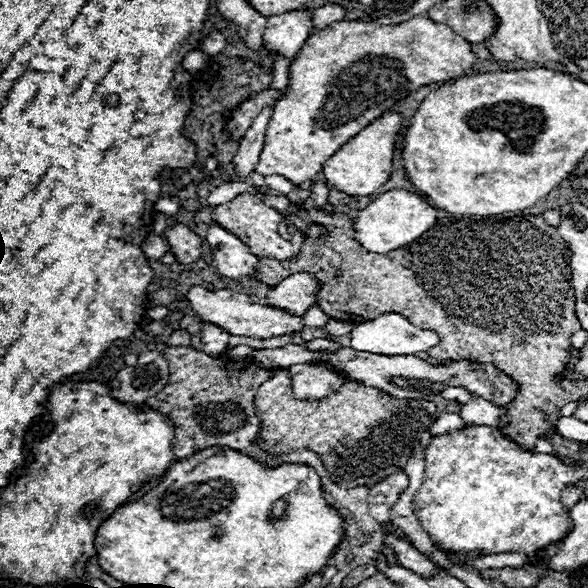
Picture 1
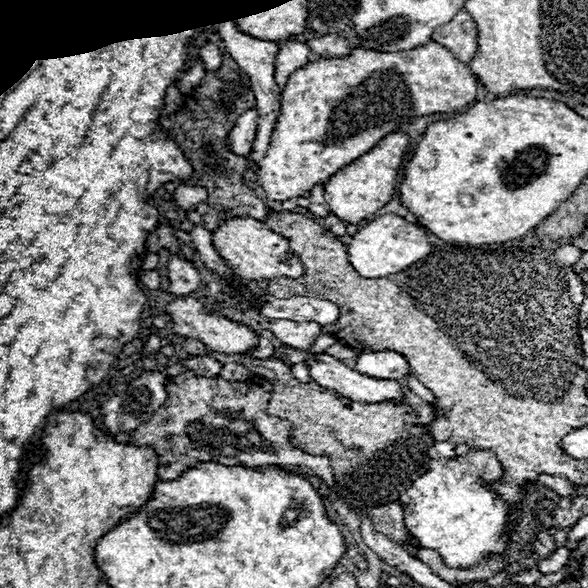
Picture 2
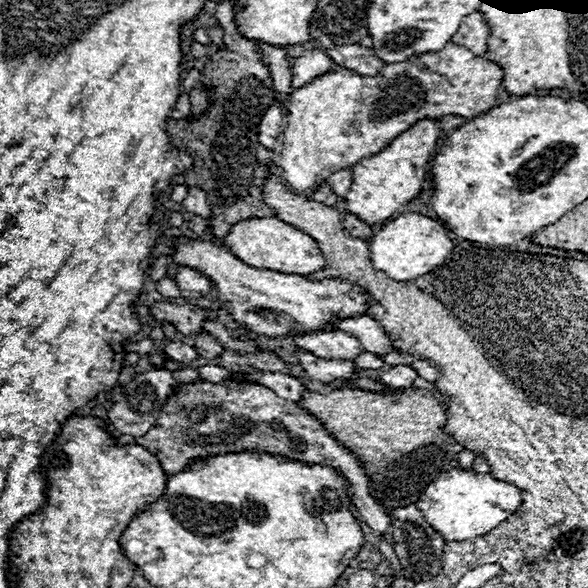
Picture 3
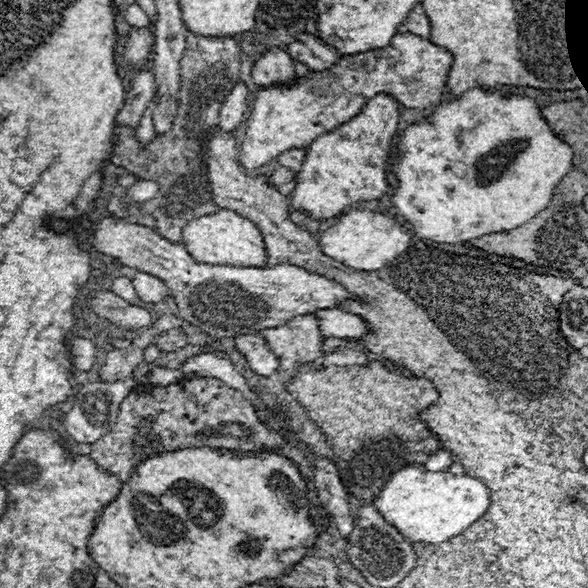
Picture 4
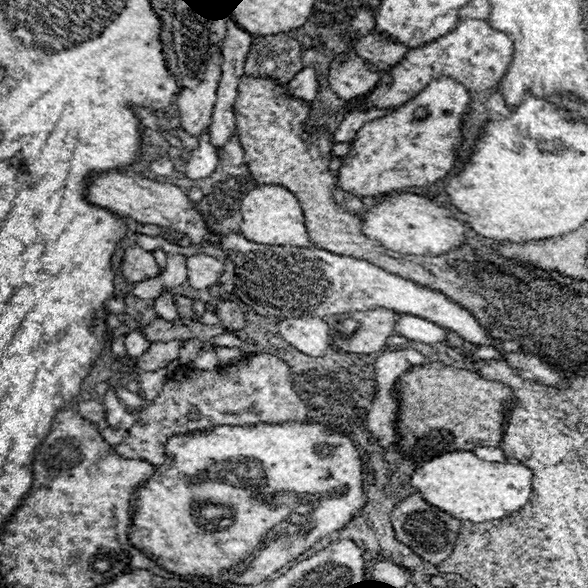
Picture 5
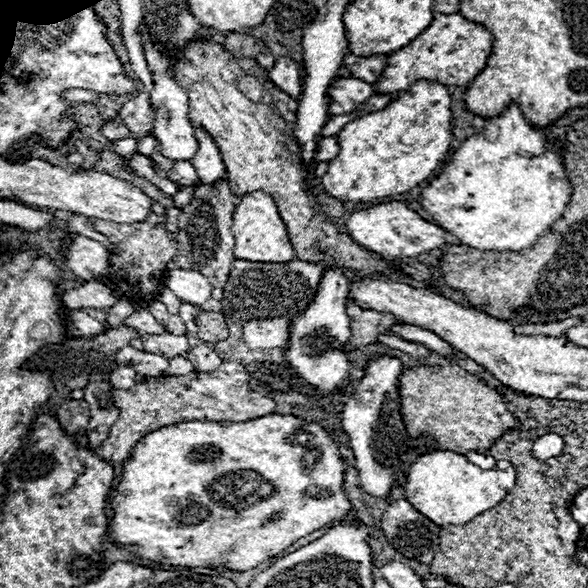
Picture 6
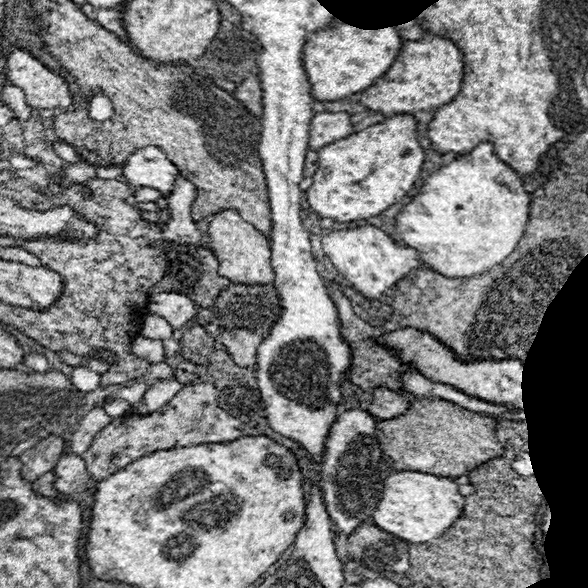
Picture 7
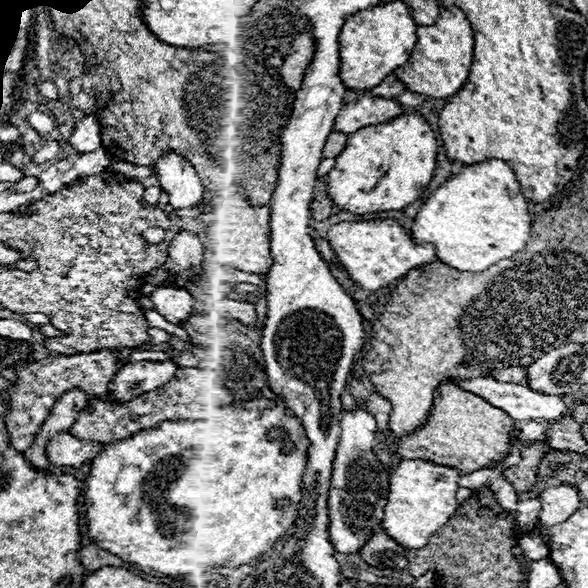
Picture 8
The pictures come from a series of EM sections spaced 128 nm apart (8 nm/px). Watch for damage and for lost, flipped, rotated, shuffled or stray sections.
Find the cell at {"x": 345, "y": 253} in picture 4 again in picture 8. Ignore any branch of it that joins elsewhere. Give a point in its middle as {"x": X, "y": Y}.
{"x": 374, "y": 253}

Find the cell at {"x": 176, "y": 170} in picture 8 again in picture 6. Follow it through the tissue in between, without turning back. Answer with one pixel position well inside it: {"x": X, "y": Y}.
{"x": 172, "y": 128}

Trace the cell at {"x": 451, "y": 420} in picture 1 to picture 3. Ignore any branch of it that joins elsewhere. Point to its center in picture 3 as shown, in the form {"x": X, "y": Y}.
{"x": 466, "y": 458}

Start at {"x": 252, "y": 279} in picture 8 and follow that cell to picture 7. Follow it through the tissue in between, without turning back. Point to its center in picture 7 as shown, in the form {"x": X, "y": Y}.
{"x": 193, "y": 270}

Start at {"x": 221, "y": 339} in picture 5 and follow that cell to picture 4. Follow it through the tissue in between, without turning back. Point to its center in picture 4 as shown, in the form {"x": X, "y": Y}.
{"x": 206, "y": 365}

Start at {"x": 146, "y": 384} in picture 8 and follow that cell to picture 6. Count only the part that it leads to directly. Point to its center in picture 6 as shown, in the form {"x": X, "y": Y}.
{"x": 179, "y": 366}

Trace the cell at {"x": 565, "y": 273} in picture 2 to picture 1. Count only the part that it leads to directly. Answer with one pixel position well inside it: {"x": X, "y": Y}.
{"x": 498, "y": 290}

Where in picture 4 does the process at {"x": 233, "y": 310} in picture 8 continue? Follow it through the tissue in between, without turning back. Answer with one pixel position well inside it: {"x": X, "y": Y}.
{"x": 252, "y": 346}

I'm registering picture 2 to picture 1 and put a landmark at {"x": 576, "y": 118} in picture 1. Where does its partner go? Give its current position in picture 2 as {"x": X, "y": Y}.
{"x": 574, "y": 143}

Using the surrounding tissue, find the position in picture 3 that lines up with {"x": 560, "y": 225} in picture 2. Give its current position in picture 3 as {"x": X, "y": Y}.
{"x": 576, "y": 220}

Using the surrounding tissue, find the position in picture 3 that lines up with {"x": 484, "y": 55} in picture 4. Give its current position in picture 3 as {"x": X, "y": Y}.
{"x": 540, "y": 67}

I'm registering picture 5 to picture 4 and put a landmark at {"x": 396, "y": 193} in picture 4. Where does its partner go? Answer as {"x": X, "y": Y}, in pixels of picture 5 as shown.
{"x": 445, "y": 176}

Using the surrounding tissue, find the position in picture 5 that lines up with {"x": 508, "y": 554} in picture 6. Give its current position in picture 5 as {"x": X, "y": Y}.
{"x": 534, "y": 551}

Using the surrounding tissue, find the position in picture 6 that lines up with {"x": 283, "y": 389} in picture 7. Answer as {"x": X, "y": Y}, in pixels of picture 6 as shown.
{"x": 303, "y": 359}

